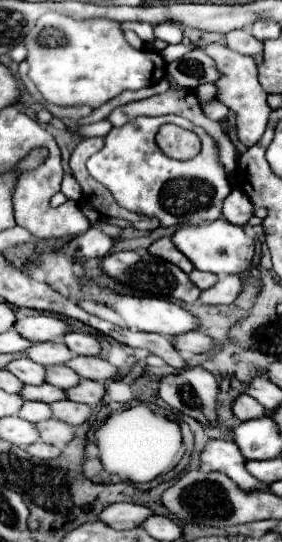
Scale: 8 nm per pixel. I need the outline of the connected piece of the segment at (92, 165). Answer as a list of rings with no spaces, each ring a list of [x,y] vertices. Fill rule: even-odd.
[[[141,116],[131,120],[129,124],[123,124],[123,128],[113,128],[105,136],[105,146],[87,160],[87,170],[97,182],[109,188],[119,206],[137,214],[155,216],[165,228],[191,222],[191,214],[195,214],[199,208],[209,208],[223,202],[231,192],[227,172],[217,158],[215,140],[211,140],[211,136],[203,128],[191,124],[181,116]],[[165,122],[195,132],[203,144],[201,152],[185,162],[165,156],[155,144],[155,134]]]

